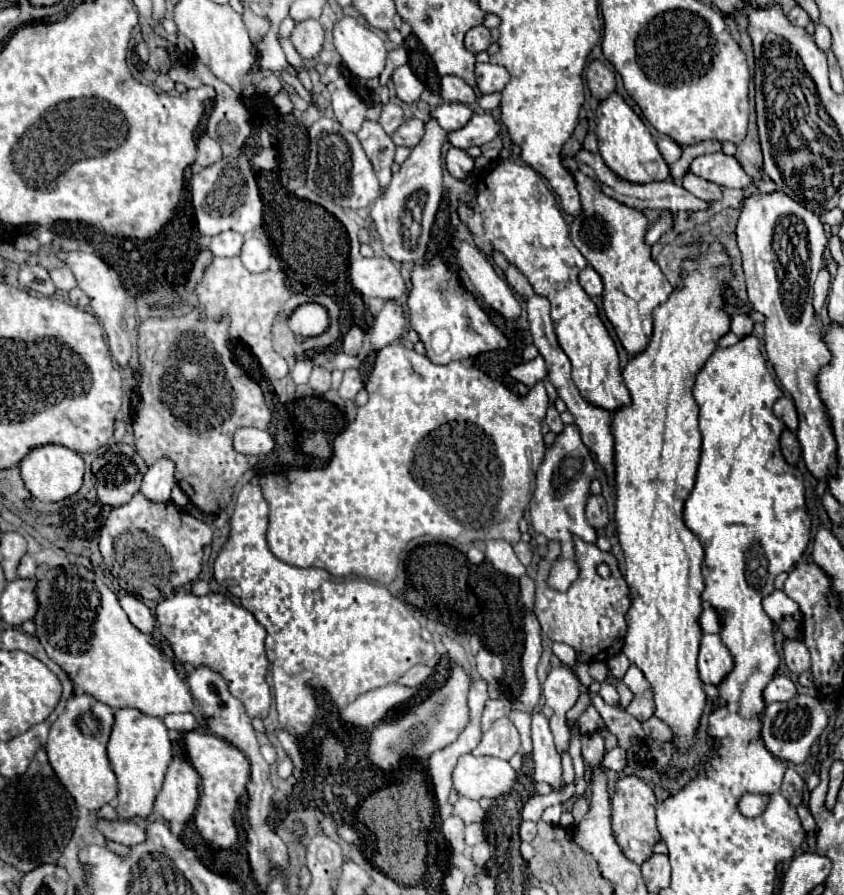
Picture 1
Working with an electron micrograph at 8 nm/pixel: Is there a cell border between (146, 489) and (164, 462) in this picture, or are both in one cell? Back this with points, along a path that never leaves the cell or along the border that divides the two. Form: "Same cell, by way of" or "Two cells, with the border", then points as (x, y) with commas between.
Same cell, by way of (151, 483), (161, 474)

